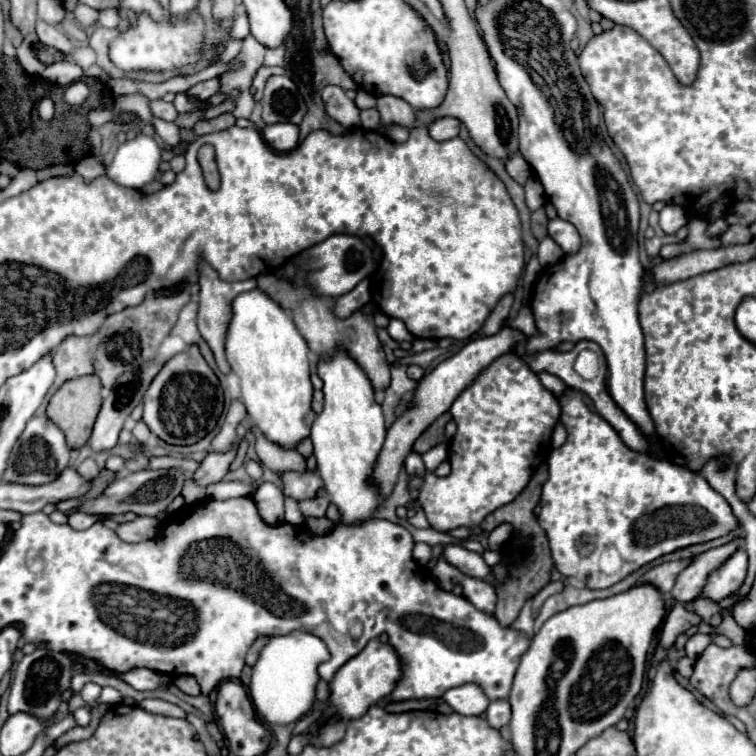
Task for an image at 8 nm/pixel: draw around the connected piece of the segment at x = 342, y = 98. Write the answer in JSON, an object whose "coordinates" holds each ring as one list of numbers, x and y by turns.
{"coordinates":[[326,85,322,89,322,101,326,105,326,113,346,129,360,125,360,109,354,105,352,99,346,97,342,87]]}

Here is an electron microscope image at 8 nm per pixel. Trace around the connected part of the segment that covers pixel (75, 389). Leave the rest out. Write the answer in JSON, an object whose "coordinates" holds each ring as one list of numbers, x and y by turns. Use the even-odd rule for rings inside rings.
{"coordinates":[[84,375,84,377,78,377,78,379,66,381,54,393,54,397,50,399,48,417,64,431,70,449,78,449,78,447,86,445,86,441,88,441,90,433,92,433,92,425,94,425,94,421,98,417,98,411,100,411,100,405,102,405,100,391,102,391,100,379,96,375]]}

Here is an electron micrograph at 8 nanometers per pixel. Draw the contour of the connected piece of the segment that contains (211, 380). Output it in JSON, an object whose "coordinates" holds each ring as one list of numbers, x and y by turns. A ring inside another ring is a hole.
{"coordinates":[[196,345,188,351,174,355,160,373,152,379,144,397,144,417,142,421,150,427,154,435,172,445,192,445,208,435,224,407,224,393,218,377,208,367]]}

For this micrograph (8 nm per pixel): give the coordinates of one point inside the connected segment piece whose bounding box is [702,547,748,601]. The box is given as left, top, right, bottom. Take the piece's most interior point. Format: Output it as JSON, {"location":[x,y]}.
{"location":[727,580]}

